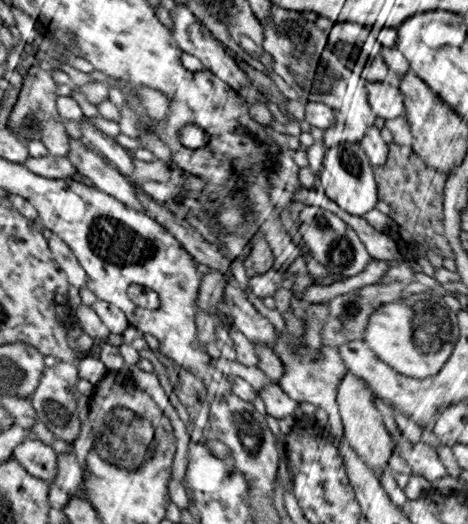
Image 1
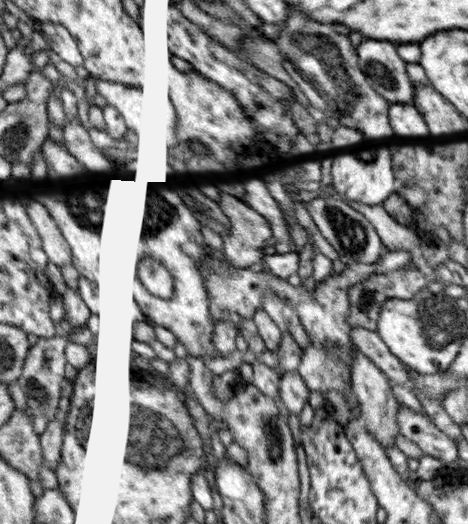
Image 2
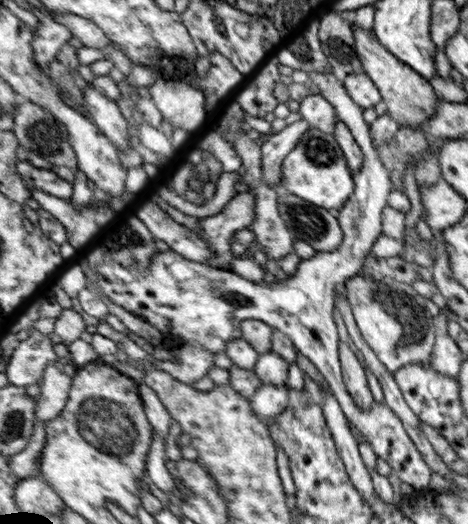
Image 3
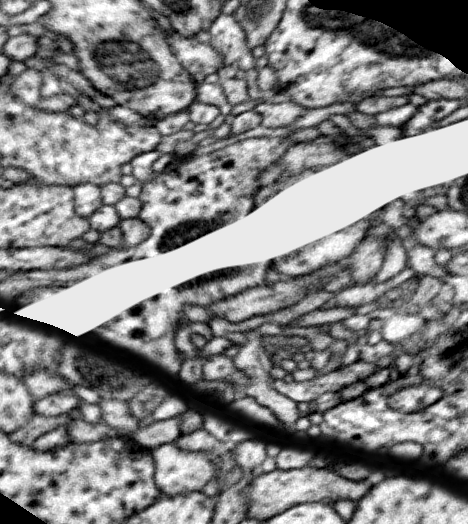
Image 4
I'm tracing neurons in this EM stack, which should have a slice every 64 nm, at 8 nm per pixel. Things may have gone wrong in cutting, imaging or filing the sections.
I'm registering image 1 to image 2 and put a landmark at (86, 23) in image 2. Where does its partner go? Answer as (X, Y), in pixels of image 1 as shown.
(96, 21)

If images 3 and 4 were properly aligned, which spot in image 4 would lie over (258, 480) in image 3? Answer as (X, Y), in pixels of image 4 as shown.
(37, 157)

